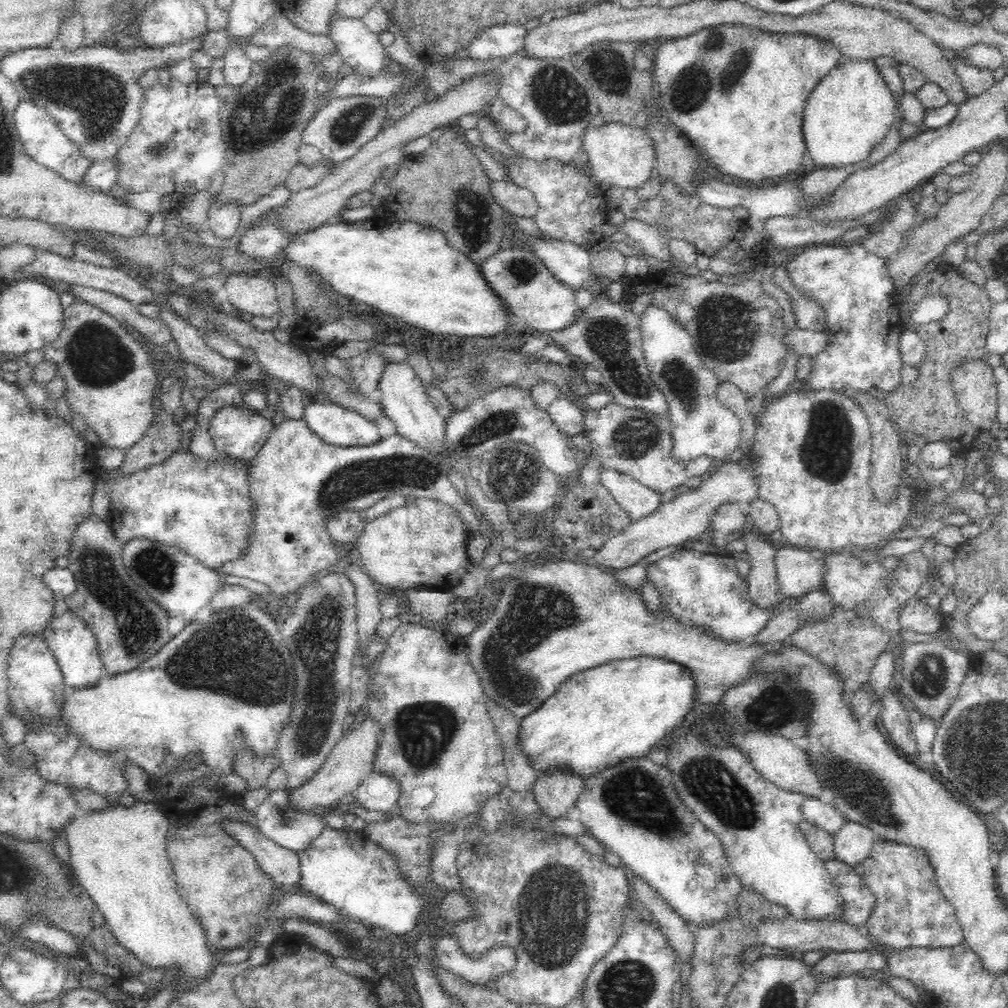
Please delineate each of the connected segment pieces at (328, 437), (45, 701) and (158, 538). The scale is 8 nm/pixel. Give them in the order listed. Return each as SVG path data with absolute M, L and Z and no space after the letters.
M326 400L306 405L303 419L324 442L334 446L370 446L382 439L374 422Z
M34 635L18 637L10 649L7 670L9 678L7 693L9 702L13 704L14 716L22 719L22 716L28 714L28 710L29 712L33 710L39 718L48 718L56 712L56 706L64 700L66 685L53 650L45 640Z
M184 447L182 450L178 450L178 452L174 453L170 458L167 458L165 462L160 462L160 464L148 466L146 469L117 477L117 479L110 484L110 488L108 488L107 494L108 497L110 497L110 504L108 504L109 514L105 523L108 524L109 530L114 533L114 537L116 537L116 540L118 540L122 546L134 539L148 539L151 541L162 542L164 544L174 545L181 548L184 552L187 552L190 556L193 556L208 568L220 570L223 564L243 557L248 552L249 536L251 535L251 530L255 523L255 508L258 507L255 506L255 502L251 497L249 478L249 462L237 459L236 462L232 462L232 464L224 464L224 462L204 460L196 458L196 456L193 456L188 449Z

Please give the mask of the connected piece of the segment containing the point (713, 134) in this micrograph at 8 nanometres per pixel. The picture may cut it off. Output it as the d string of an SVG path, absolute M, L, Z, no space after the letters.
M716 24L716 26L704 26L702 30L696 30L688 36L678 36L678 38L670 38L670 40L660 40L656 44L656 52L653 58L654 74L659 84L660 96L658 104L664 110L664 114L682 133L686 136L686 140L694 146L703 156L702 162L705 166L715 167L722 175L740 180L757 183L764 179L772 179L772 181L781 180L790 177L794 170L798 170L800 162L804 162L802 156L806 156L807 146L803 136L803 112L812 92L812 88L820 82L820 78L824 74L828 74L834 66L838 65L842 60L841 52L837 46L823 36L808 36L801 32L768 32L757 26L748 26L747 24Z

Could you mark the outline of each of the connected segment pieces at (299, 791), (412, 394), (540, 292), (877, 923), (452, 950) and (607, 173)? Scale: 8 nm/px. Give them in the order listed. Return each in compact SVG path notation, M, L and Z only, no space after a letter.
M363 713L358 719L350 722L350 730L336 742L328 753L324 764L318 768L316 774L308 782L298 788L290 790L292 805L304 811L318 811L322 809L333 811L335 804L357 789L357 786L372 772L379 747L379 738L383 736L383 726L380 721Z
M390 361L379 381L382 393L380 404L384 408L385 416L395 425L397 433L410 440L419 449L444 456L447 449L444 418L438 414L434 404L428 401L425 386L413 368L406 362Z
M514 246L499 250L480 265L488 284L503 298L514 318L520 318L524 326L550 333L564 330L582 318L585 308L576 304L575 289L554 278L545 262L530 248Z
M877 838L871 854L862 861L866 885L876 895L875 909L865 924L875 946L860 951L827 952L813 966L819 980L858 975L863 969L886 970L888 956L907 948L940 949L965 943L954 907L940 891L934 865L924 849Z
M445 933L434 942L434 962L466 980L492 986L501 976L510 973L517 963L516 952L510 946L496 946L476 958L462 951L456 934Z
M604 123L599 127L591 124L583 143L591 162L592 178L604 191L611 186L640 188L656 168L655 142L644 128L622 123Z

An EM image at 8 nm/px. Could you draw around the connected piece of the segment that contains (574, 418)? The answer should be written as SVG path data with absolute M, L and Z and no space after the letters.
M561 395L548 406L548 414L556 426L568 436L583 432L584 407L582 402L568 395Z

